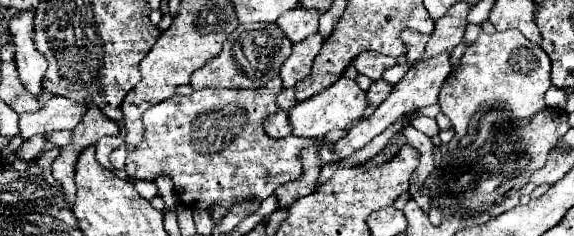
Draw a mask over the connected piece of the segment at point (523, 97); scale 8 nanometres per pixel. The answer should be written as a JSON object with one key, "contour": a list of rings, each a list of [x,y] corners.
{"contour":[[[520,30],[480,34],[476,42],[464,52],[460,66],[448,78],[448,84],[444,84],[440,90],[442,114],[450,118],[452,128],[456,130],[456,136],[448,148],[454,148],[466,134],[468,122],[480,104],[490,100],[506,102],[514,118],[528,118],[546,106],[544,94],[550,86],[548,54],[538,44],[530,42]]]}

